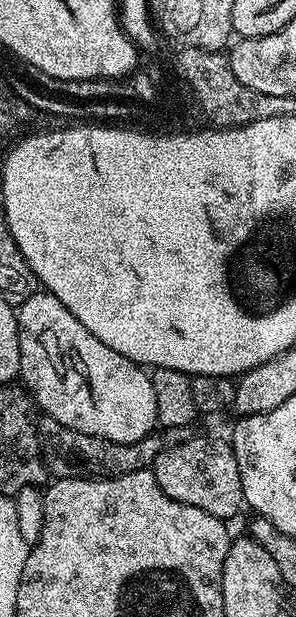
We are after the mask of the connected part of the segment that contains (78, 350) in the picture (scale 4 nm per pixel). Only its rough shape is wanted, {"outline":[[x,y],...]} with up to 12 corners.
{"outline":[[38,290],[19,379],[43,415],[138,442],[151,375]]}

